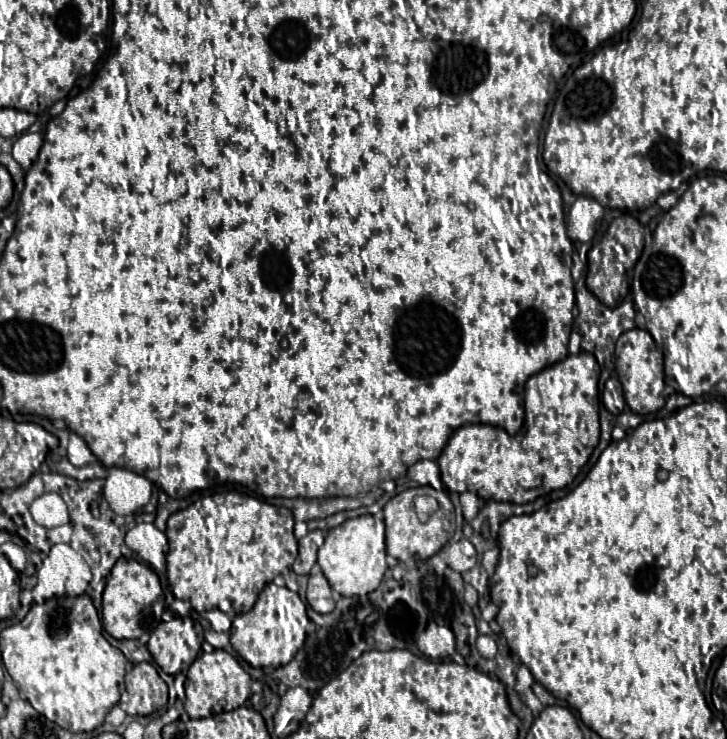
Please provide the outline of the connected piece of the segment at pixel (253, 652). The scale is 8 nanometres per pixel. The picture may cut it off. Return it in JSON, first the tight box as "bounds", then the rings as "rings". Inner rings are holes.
{"bounds":[230,582,309,668],"rings":[[[274,582],[266,584],[260,592],[254,608],[246,614],[238,614],[232,620],[230,630],[230,642],[234,650],[254,668],[264,666],[282,666],[288,664],[294,654],[305,644],[309,623],[307,607],[296,592],[290,592],[288,588],[278,588]]]}

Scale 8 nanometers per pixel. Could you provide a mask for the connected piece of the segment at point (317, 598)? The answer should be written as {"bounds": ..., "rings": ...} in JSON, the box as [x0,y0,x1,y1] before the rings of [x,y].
{"bounds":[306,568,334,614],"rings":[[[314,568],[308,578],[308,590],[306,590],[306,600],[308,604],[318,612],[318,614],[328,614],[334,610],[334,596],[328,580],[324,574]]]}

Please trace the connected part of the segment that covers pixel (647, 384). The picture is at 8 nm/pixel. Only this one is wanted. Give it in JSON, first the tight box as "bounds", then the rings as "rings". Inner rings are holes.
{"bounds":[614,330,665,414],"rings":[[[628,330],[624,332],[615,344],[614,351],[615,370],[618,380],[624,388],[626,404],[634,414],[650,414],[656,412],[665,405],[665,398],[662,392],[664,382],[664,360],[663,353],[656,342],[652,340],[648,330]]]}

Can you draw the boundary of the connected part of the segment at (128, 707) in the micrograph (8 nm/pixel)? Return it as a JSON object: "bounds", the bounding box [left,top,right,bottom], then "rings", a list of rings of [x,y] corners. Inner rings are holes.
{"bounds":[119,662,168,716],"rings":[[[150,662],[136,664],[125,676],[125,692],[121,696],[119,706],[130,716],[147,716],[166,706],[168,702],[168,686],[160,676],[155,666]]]}

